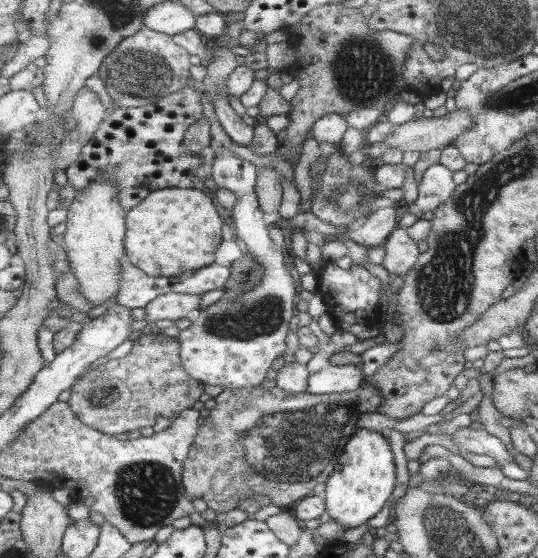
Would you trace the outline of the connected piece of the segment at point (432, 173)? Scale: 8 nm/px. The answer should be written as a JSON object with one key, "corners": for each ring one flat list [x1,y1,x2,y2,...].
{"corners":[[440,163,432,165,424,173,418,186,419,197,405,208,406,212,415,215,418,220,426,212,435,212,452,197,457,188,452,169]]}

